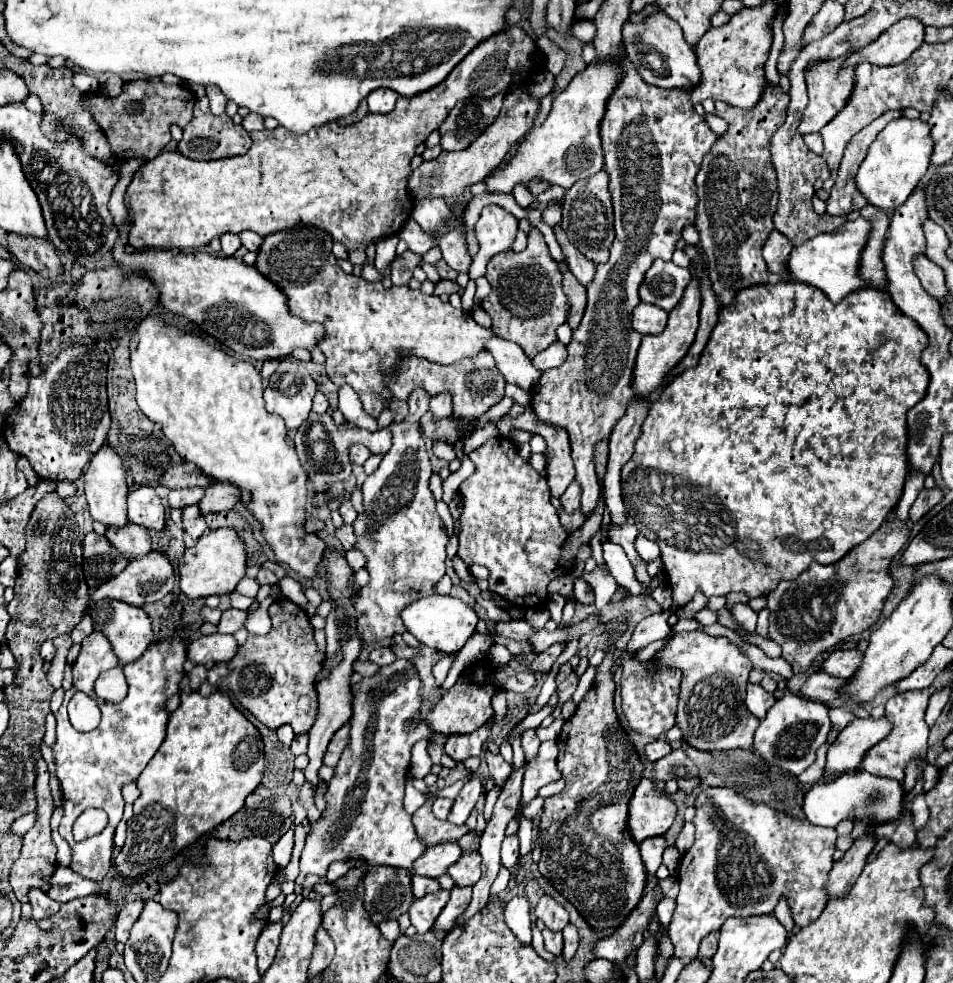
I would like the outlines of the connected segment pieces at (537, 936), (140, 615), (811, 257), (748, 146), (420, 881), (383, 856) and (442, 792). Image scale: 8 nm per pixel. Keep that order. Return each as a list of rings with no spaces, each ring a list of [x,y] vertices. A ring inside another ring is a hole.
[[[532,922],[532,930],[533,930],[533,936],[531,945],[536,951],[536,953],[543,959],[552,962],[552,964],[556,964],[556,957],[544,949],[542,933],[535,927],[534,922]]]
[[[100,600],[92,612],[90,612],[92,620],[94,620],[94,628],[100,630],[110,642],[112,642],[112,650],[120,660],[120,668],[136,658],[140,658],[140,652],[144,652],[152,642],[152,628],[150,628],[150,618],[146,616],[146,612],[138,606],[120,602],[120,600]]]
[[[858,216],[856,220],[846,222],[840,230],[832,234],[820,234],[816,238],[810,238],[802,246],[796,246],[788,262],[790,280],[798,280],[820,288],[832,302],[840,302],[844,296],[864,288],[866,282],[860,278],[860,258],[864,246],[868,244],[870,230],[872,222],[868,218]]]
[[[770,84],[764,90],[764,98],[760,98],[752,110],[716,102],[716,114],[724,118],[730,128],[704,156],[696,176],[700,198],[696,230],[700,234],[700,246],[706,252],[708,278],[720,308],[728,306],[740,290],[764,284],[770,276],[762,258],[762,246],[774,230],[772,216],[778,204],[776,172],[770,160],[770,138],[784,124],[788,102],[788,94]]]
[[[418,874],[412,876],[414,898],[422,898],[424,894],[430,894],[430,892],[436,892],[436,890],[440,890],[440,884],[438,884],[436,878],[426,878],[426,876],[418,876]]]
[[[396,660],[380,668],[378,674],[362,678],[352,686],[352,692],[352,740],[336,766],[334,778],[328,782],[326,812],[310,826],[296,884],[302,884],[308,874],[324,876],[334,860],[364,860],[368,866],[396,866],[410,870],[414,860],[428,848],[418,838],[412,826],[412,816],[406,814],[402,806],[410,750],[420,738],[430,734],[424,722],[408,724],[414,712],[422,706],[420,676],[414,664]]]
[[[473,772],[468,773],[463,779],[456,782],[454,785],[449,787],[446,786],[442,789],[438,789],[436,793],[434,794],[430,793],[430,795],[433,796],[434,798],[442,797],[442,798],[449,798],[455,800],[460,790],[462,789],[462,786],[464,786],[466,780],[468,780],[468,778],[472,776],[472,774],[474,773]]]

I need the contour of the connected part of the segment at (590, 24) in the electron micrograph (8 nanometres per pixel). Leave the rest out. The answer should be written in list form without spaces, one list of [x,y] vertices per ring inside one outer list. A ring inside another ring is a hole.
[[[572,20],[572,36],[578,38],[580,42],[592,42],[594,36],[596,36],[596,26],[594,26],[594,20]]]

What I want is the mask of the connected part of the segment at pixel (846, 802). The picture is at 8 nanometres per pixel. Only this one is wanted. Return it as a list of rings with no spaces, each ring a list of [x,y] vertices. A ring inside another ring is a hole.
[[[856,770],[856,772],[846,772],[842,774],[838,780],[822,784],[816,782],[802,800],[802,810],[808,818],[808,822],[812,822],[814,826],[830,826],[834,828],[838,822],[842,822],[844,818],[876,818],[878,822],[888,822],[888,820],[896,820],[900,810],[904,804],[904,794],[900,790],[900,782],[896,780],[886,780],[886,778],[876,778],[872,774],[868,774],[866,770]]]

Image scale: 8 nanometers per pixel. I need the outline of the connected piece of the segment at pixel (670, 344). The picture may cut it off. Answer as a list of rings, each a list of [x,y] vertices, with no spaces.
[[[696,274],[692,276],[688,288],[684,290],[682,300],[678,302],[676,310],[670,312],[668,316],[668,326],[664,328],[664,334],[656,334],[656,336],[648,336],[642,338],[642,346],[640,346],[640,354],[636,358],[636,370],[634,370],[634,390],[636,396],[650,396],[652,392],[656,392],[662,386],[662,380],[668,376],[668,372],[682,360],[682,356],[688,352],[688,348],[694,342],[696,336],[696,328],[698,328],[698,312],[700,312],[700,304],[702,304],[702,296],[700,296],[700,280],[696,278]]]

